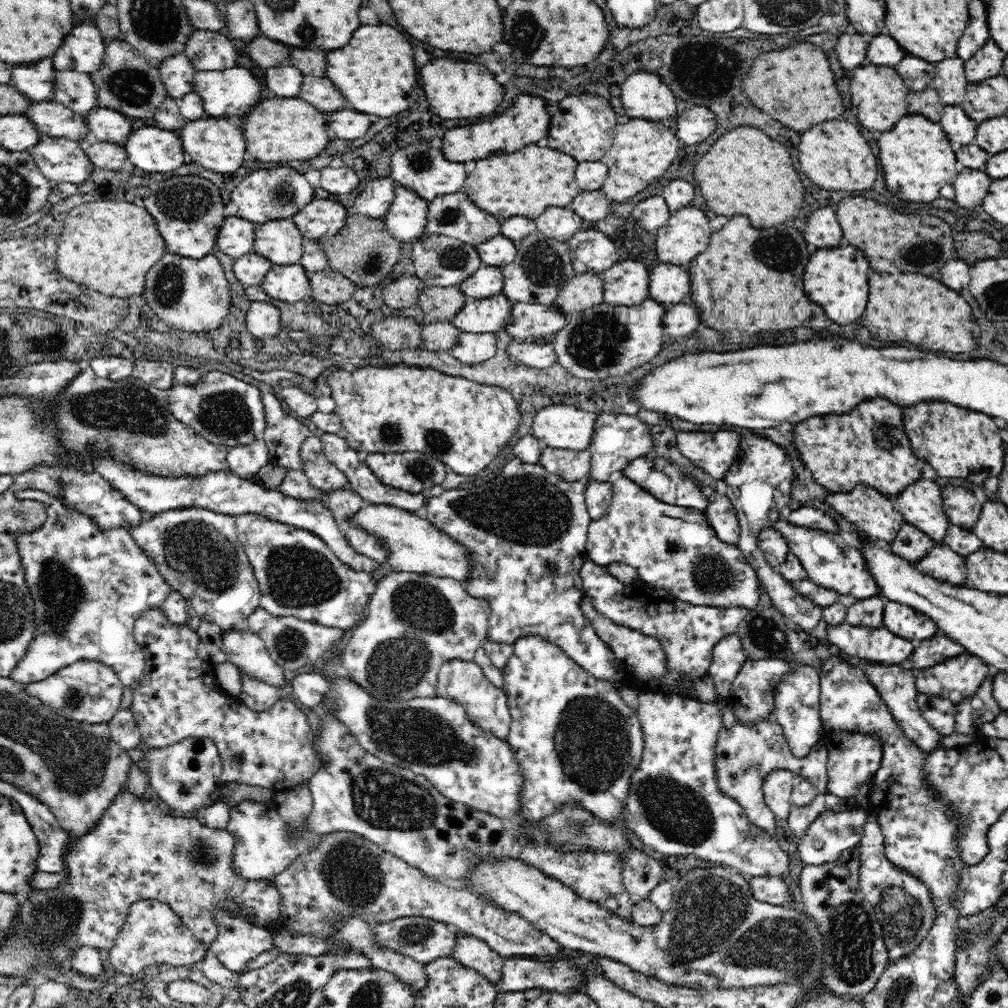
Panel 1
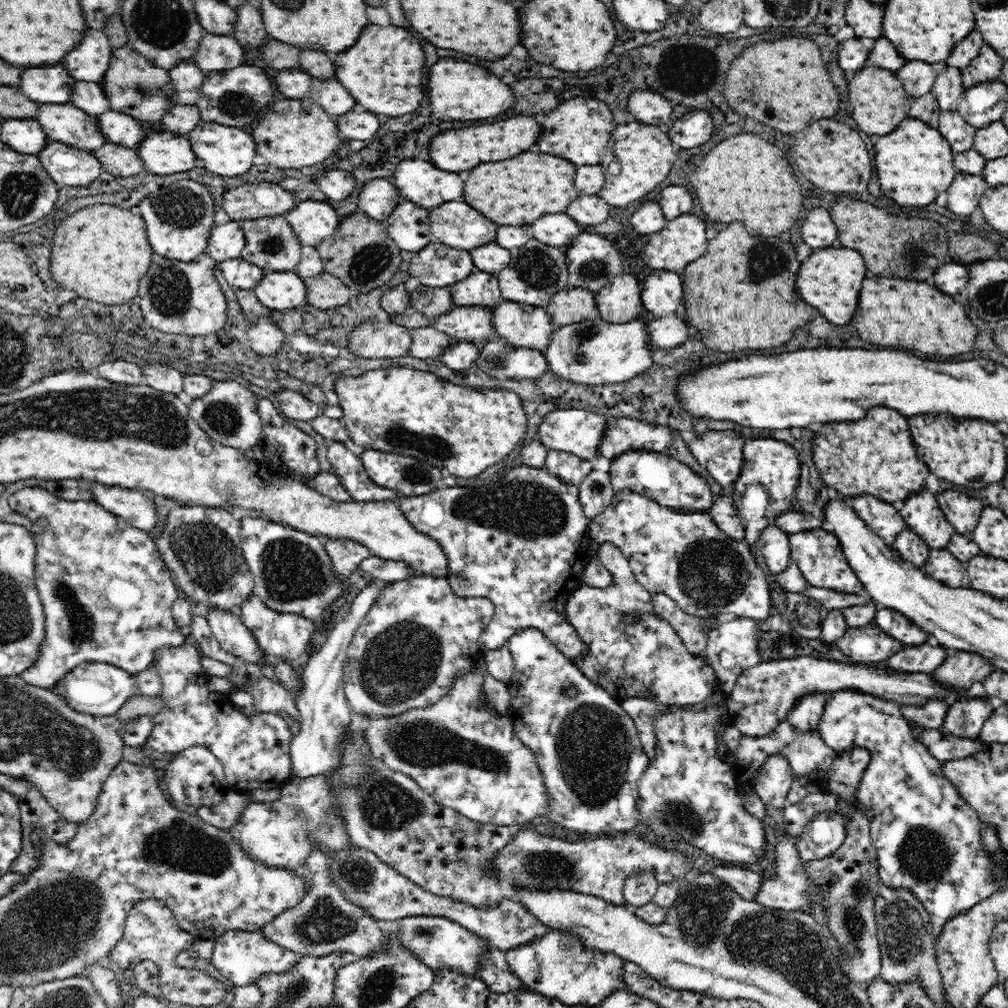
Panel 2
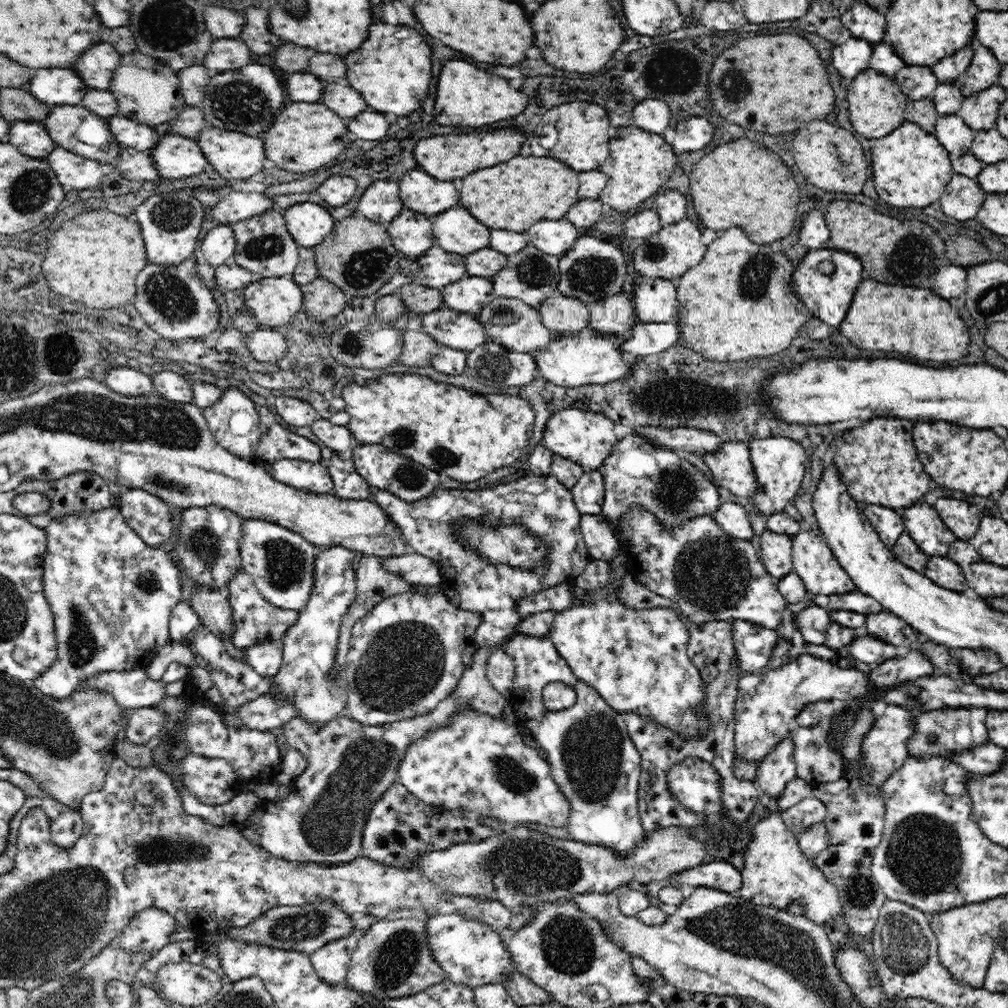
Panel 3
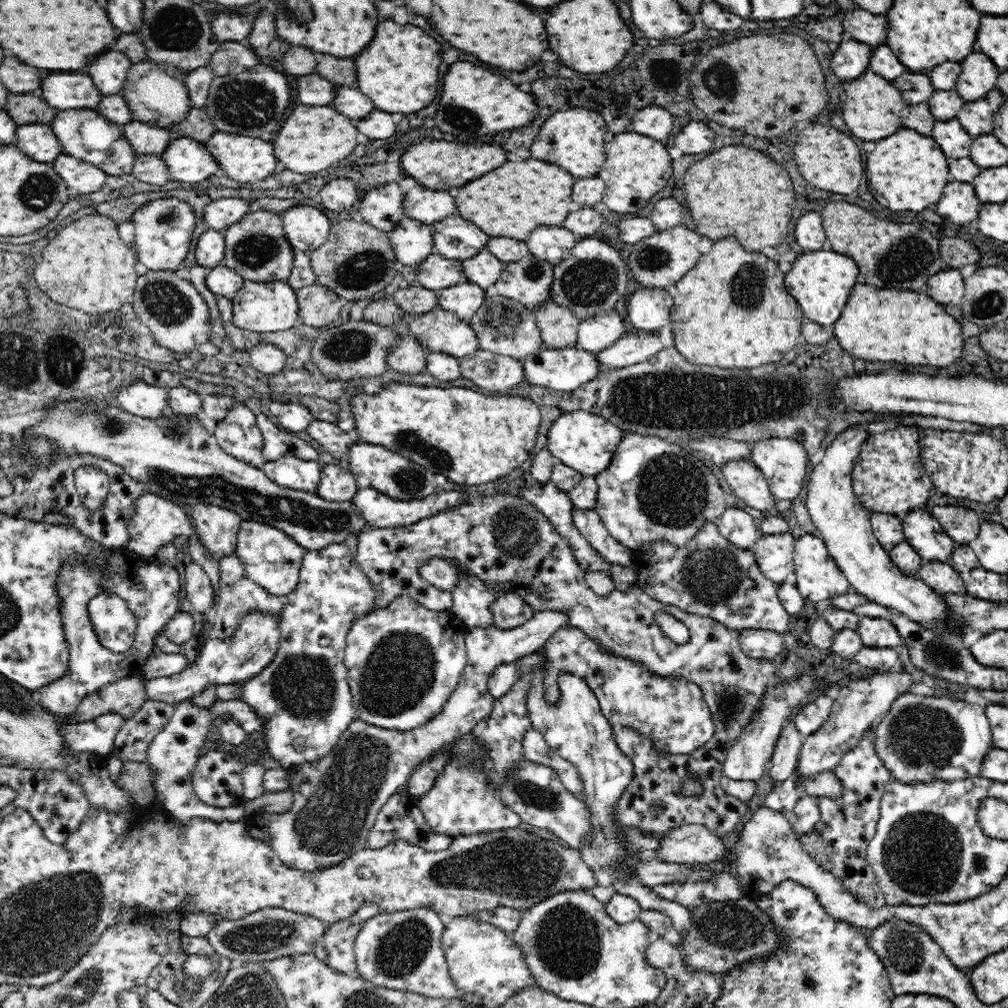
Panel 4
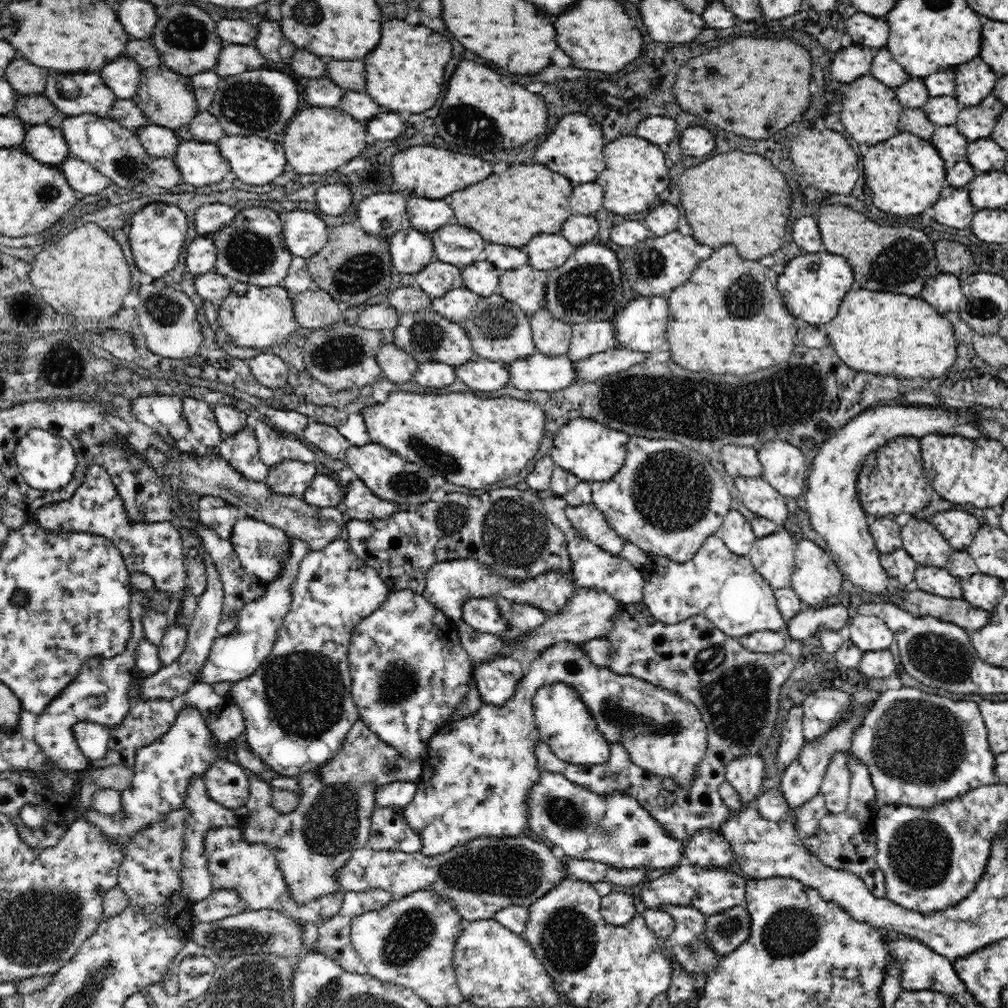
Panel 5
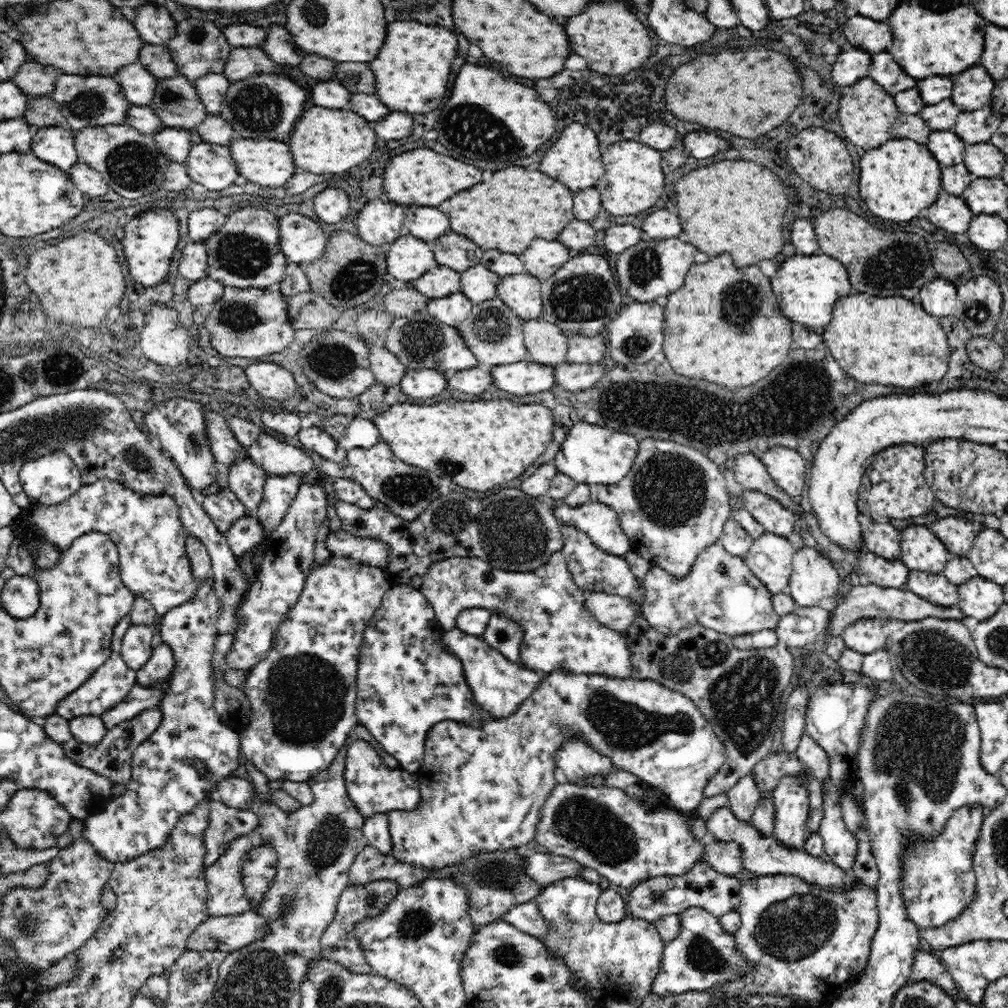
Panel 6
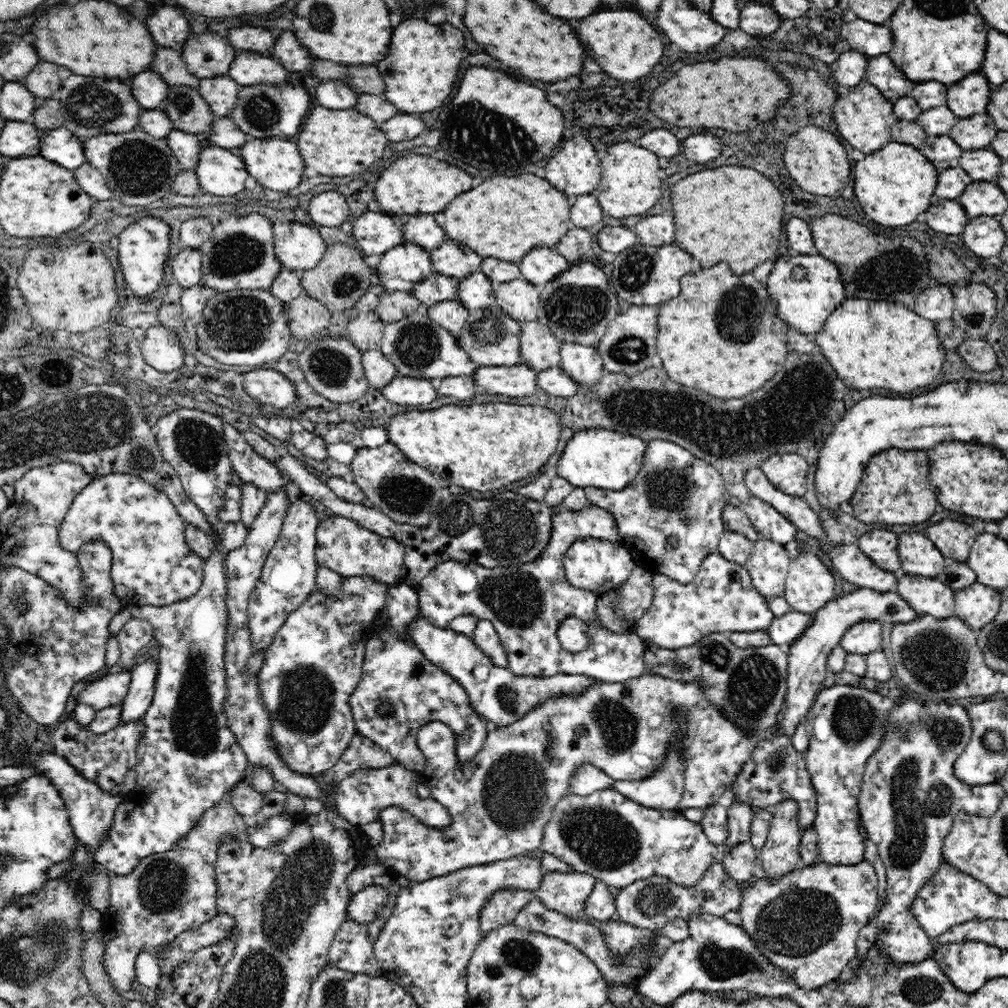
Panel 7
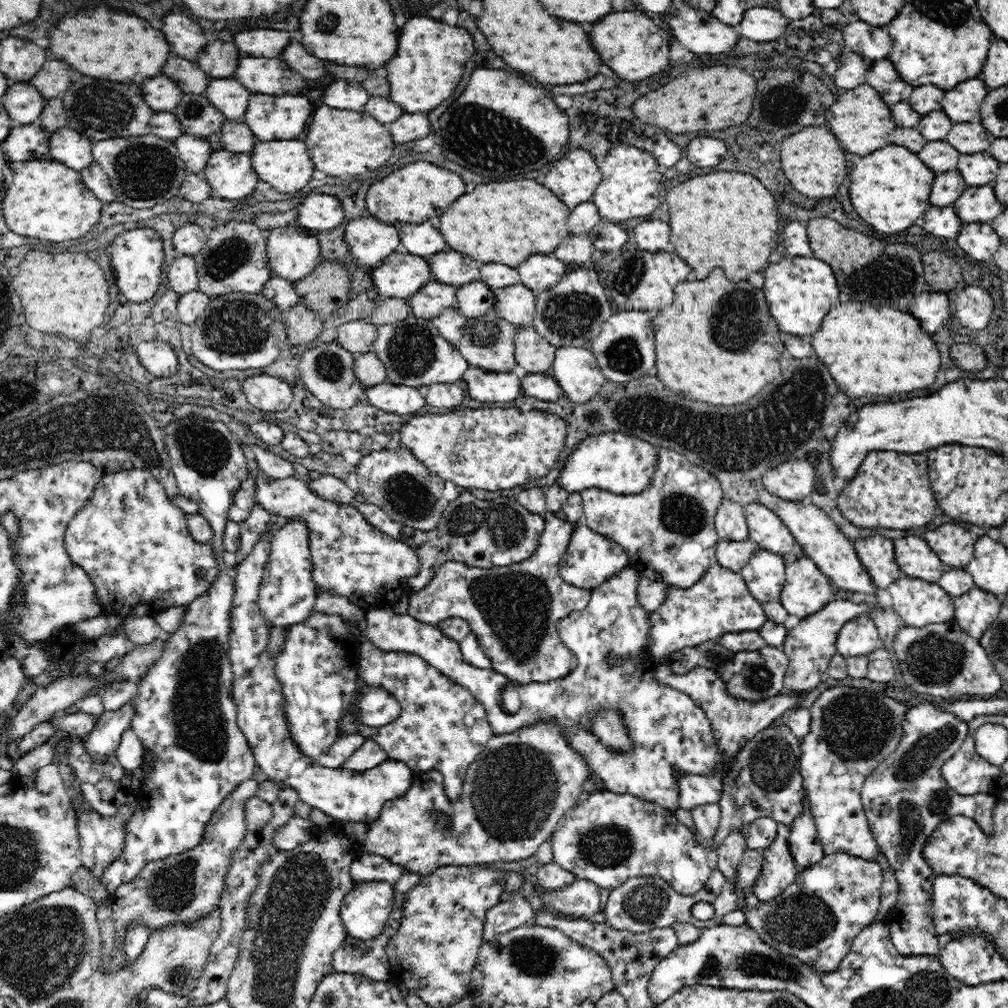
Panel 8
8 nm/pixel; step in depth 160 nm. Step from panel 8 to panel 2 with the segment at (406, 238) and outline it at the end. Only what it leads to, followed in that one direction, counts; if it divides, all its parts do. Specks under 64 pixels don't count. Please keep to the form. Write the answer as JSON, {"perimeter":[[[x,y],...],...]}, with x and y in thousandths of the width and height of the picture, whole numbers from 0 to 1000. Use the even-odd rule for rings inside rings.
{"perimeter":[[[399,159],[388,182],[400,198],[428,208],[444,199],[458,198],[460,181],[455,172],[437,169],[429,161]]]}

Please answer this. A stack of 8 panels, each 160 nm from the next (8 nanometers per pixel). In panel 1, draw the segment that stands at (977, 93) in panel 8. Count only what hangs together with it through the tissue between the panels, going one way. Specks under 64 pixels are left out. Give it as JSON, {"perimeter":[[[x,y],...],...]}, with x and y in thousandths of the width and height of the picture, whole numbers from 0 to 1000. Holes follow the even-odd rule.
{"perimeter":[[[978,41],[964,58],[957,61],[957,77],[960,82],[970,82],[993,74],[997,57],[995,50],[986,41]]]}

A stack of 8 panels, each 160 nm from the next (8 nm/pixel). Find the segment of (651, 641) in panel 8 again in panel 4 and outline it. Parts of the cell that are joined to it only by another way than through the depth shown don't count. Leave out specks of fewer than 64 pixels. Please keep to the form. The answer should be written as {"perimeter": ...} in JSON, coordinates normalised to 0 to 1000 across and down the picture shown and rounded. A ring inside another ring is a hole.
{"perimeter":[[[699,518],[678,545],[663,537],[644,538],[633,543],[628,553],[634,576],[631,581],[659,600],[710,614],[732,627],[782,626],[784,610],[774,598],[771,579],[756,570],[747,546],[734,545],[718,534],[710,518]]]}

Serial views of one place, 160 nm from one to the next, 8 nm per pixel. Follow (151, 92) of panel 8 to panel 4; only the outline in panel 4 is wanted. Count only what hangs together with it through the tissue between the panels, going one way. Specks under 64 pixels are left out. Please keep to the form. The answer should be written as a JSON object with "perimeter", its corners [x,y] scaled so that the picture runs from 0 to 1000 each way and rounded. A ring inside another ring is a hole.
{"perimeter":[[[105,52],[97,56],[85,71],[102,94],[117,94],[131,65],[132,62],[122,52]]]}

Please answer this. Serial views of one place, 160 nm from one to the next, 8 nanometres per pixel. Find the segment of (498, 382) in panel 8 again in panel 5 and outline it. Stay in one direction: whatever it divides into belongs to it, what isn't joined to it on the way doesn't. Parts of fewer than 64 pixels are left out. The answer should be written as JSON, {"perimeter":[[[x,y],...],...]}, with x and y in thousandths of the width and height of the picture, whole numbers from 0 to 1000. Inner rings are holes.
{"perimeter":[[[530,350],[504,360],[504,378],[514,387],[552,387],[566,383],[571,377],[570,363],[563,352],[551,354]]]}

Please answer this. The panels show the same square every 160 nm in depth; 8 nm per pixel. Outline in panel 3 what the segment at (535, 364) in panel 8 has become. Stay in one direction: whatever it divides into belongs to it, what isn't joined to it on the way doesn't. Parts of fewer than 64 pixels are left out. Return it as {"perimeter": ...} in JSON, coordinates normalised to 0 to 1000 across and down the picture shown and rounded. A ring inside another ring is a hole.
{"perimeter":[[[552,292],[540,298],[532,307],[539,322],[544,324],[551,336],[583,324],[583,305],[571,296]]]}

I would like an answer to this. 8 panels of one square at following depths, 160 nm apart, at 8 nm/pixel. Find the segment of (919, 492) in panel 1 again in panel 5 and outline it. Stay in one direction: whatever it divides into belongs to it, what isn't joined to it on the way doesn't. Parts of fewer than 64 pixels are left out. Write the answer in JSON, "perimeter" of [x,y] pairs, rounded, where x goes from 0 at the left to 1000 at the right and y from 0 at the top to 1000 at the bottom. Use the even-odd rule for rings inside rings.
{"perimeter":[[[906,512],[900,520],[894,524],[896,545],[912,561],[912,563],[938,563],[941,552],[947,547],[938,537],[936,530],[919,514],[910,515]]]}

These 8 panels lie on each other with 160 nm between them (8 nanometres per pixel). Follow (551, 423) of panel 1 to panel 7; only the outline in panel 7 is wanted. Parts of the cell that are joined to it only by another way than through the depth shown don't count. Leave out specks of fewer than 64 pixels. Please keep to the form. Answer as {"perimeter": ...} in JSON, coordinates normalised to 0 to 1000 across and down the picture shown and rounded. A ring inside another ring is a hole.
{"perimeter":[[[577,427],[577,429],[569,431],[563,439],[560,448],[553,451],[555,454],[553,472],[560,474],[560,476],[565,478],[571,484],[581,485],[583,482],[589,482],[590,484],[600,486],[619,486],[619,484],[623,484],[627,480],[637,460],[639,460],[639,446],[643,446],[641,438],[635,437],[635,435],[629,435],[629,433],[614,431],[607,427]]]}

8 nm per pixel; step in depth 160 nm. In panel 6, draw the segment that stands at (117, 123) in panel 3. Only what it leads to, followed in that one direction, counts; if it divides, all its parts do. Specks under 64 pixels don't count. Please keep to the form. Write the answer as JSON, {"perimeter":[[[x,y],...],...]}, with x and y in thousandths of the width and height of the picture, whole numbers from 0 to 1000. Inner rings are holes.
{"perimeter":[[[163,126],[153,134],[153,138],[160,151],[170,160],[186,161],[188,149],[190,147],[190,136],[186,129]]]}

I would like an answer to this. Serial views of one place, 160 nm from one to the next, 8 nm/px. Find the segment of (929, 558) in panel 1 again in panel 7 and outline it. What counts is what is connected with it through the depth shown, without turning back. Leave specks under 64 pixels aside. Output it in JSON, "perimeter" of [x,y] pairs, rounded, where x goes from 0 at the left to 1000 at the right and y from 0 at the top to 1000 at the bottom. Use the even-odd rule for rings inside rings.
{"perimeter":[[[897,570],[889,579],[889,588],[909,611],[923,610],[932,614],[947,611],[947,586],[931,574]]]}

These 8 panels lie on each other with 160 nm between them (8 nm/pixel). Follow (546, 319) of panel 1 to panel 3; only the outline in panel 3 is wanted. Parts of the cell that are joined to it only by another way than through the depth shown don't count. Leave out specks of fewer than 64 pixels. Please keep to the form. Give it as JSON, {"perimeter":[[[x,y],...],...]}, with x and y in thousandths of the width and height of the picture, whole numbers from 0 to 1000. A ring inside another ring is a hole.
{"perimeter":[[[490,295],[472,313],[480,322],[483,339],[502,344],[508,349],[530,352],[544,343],[550,336],[548,329],[536,317],[536,312],[531,305],[516,299],[514,296]]]}

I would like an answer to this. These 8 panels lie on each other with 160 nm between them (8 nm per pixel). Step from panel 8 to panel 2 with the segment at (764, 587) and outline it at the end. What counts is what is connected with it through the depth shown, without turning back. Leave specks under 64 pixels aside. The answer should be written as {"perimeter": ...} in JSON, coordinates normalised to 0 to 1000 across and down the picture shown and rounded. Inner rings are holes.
{"perimeter":[[[762,522],[752,537],[760,555],[760,564],[766,567],[766,570],[775,569],[784,562],[786,557],[782,530],[772,523]]]}

